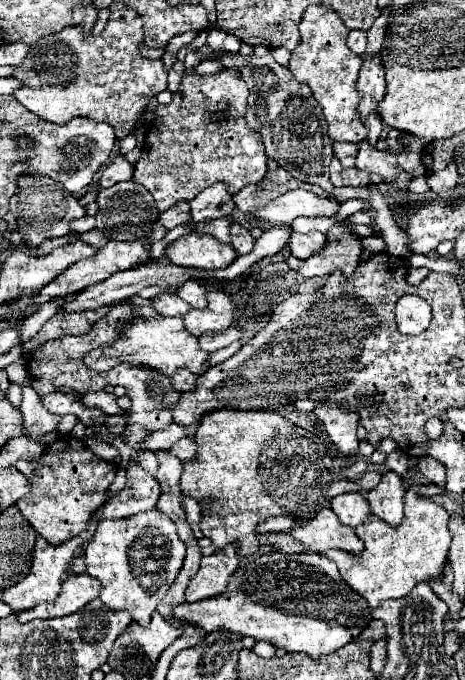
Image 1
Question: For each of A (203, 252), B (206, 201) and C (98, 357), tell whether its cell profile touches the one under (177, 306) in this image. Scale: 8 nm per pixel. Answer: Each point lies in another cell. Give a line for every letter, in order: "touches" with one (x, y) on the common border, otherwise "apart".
A: apart
B: apart
C: touches (169, 315)

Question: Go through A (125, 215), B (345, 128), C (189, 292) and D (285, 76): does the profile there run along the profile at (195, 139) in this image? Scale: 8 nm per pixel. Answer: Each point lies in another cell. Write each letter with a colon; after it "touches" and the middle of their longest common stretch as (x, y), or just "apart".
A: touches (145, 189)
B: apart
C: apart
D: touches (245, 116)

